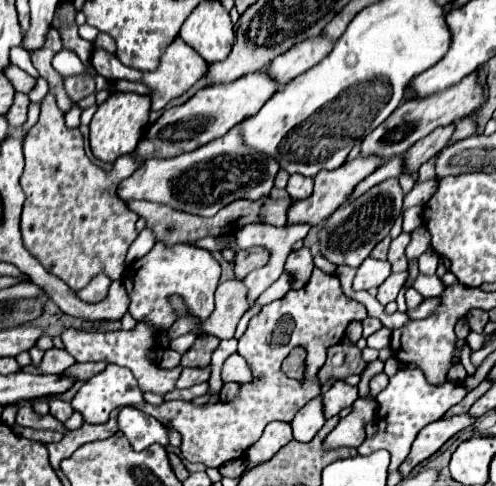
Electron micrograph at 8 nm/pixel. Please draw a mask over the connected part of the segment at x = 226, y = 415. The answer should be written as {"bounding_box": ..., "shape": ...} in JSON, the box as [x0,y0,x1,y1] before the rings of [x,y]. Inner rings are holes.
{"bounding_box":[136,268,364,466],"shape":[[[314,268],[306,286],[290,290],[286,296],[266,304],[260,314],[252,316],[246,332],[238,340],[238,354],[246,358],[254,372],[250,384],[242,384],[242,390],[232,402],[216,402],[206,406],[192,406],[190,402],[164,402],[162,406],[142,404],[136,406],[154,416],[166,426],[176,428],[182,434],[182,456],[190,462],[204,462],[206,466],[222,466],[228,460],[242,458],[246,448],[252,446],[272,420],[292,420],[296,412],[320,394],[316,372],[326,362],[326,350],[332,344],[342,342],[346,326],[352,320],[364,320],[364,304],[346,298],[336,274],[326,274]],[[294,346],[304,346],[310,358],[306,380],[290,379],[282,374],[280,364]]]}

